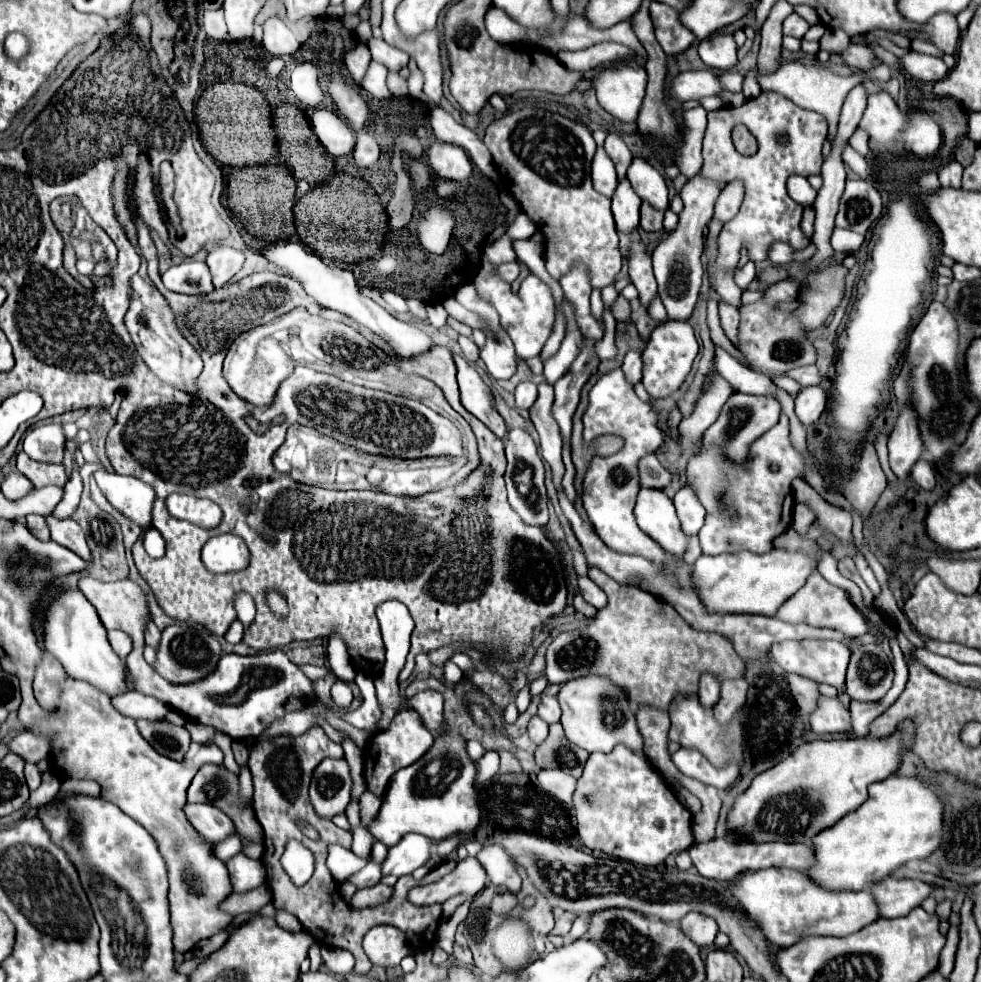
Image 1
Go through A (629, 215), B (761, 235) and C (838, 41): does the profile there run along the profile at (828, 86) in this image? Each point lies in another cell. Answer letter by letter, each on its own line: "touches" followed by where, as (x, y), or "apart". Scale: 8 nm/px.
A: apart
B: touches (802, 107)
C: apart

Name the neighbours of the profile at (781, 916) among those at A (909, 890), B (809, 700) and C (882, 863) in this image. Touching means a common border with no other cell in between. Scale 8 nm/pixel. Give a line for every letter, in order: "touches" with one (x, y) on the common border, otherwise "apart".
A: touches (875, 901)
B: apart
C: touches (830, 889)

